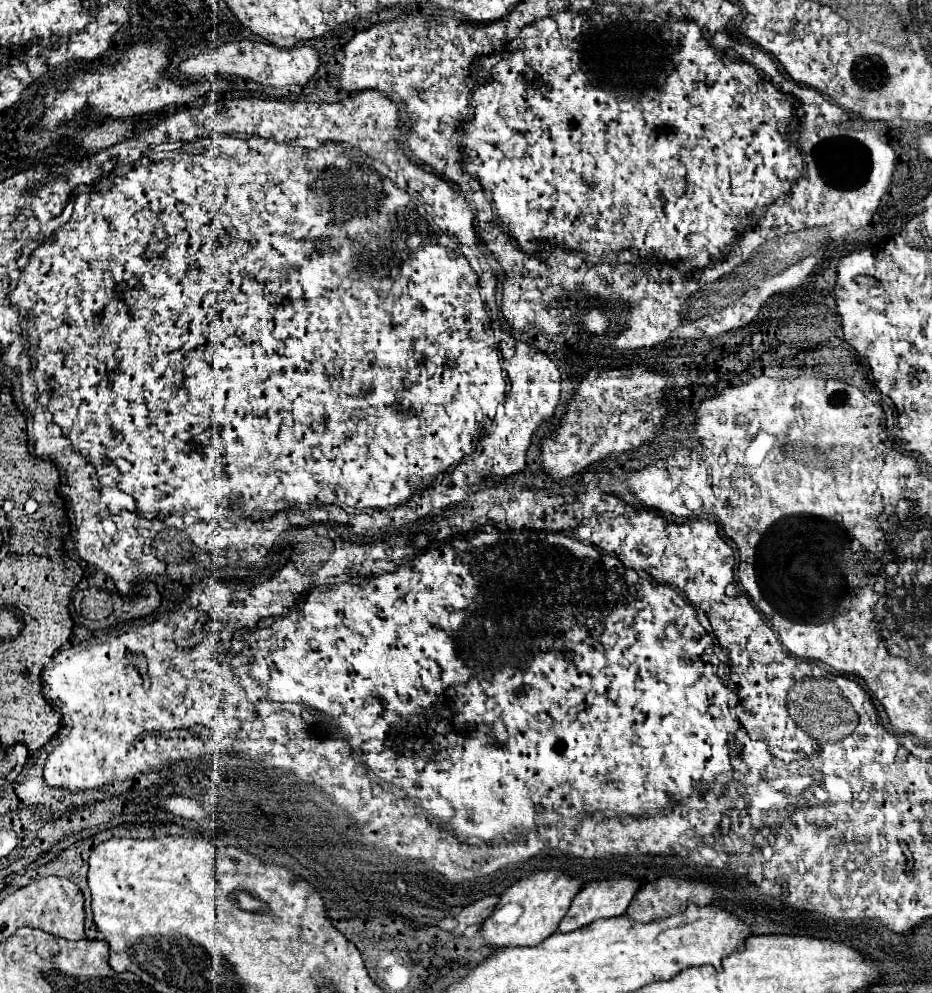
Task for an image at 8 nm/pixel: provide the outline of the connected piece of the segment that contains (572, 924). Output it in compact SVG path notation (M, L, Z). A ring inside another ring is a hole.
M630 875L608 877L584 885L582 891L574 897L558 931L568 933L586 927L596 919L624 915L638 889L640 889L640 881Z

